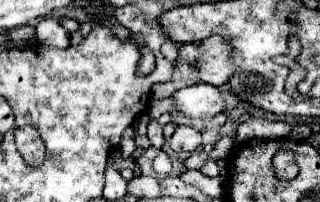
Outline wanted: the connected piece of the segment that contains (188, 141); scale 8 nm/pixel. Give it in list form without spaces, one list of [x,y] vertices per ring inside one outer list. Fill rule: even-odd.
[[[177,126],[175,134],[169,140],[169,146],[177,154],[179,152],[189,154],[189,152],[193,152],[193,150],[197,150],[201,146],[201,132],[191,128],[191,126]]]

